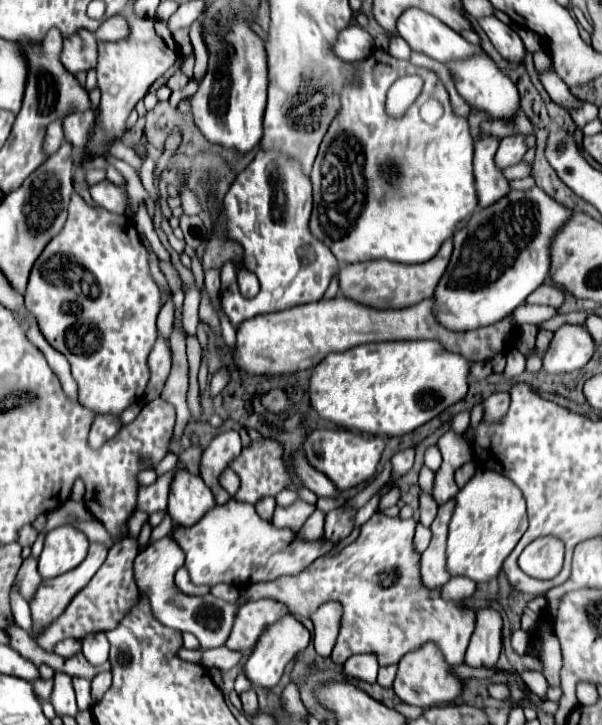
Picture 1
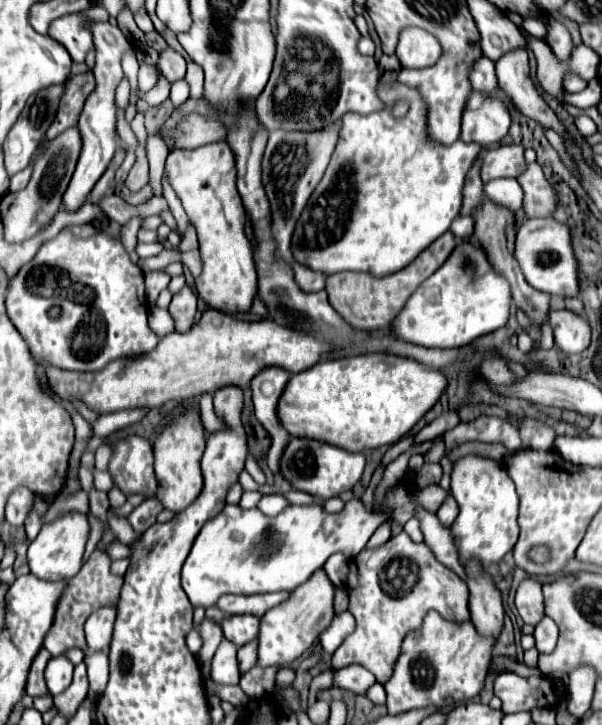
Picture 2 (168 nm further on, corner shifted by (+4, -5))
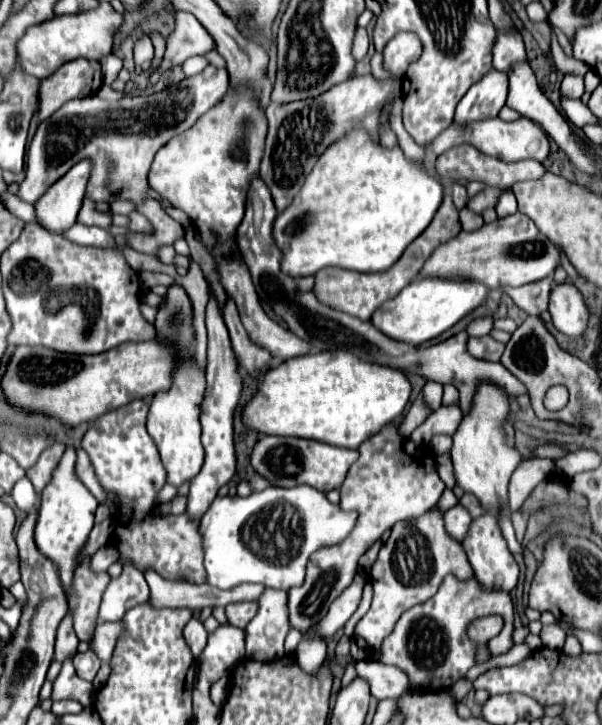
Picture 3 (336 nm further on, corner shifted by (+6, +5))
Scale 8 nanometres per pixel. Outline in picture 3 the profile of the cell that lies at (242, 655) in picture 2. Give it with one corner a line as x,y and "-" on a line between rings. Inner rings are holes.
263,591
257,615
245,627
249,659
275,661
285,653
283,641
291,629
289,609
285,609
285,597
285,591

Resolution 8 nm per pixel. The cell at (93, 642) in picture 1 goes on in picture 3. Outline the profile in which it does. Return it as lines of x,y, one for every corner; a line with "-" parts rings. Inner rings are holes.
125,565
121,577
111,579
103,593
103,601
99,607
99,621
121,621
125,609
129,605
141,605
141,601
149,599
149,585
139,569
133,565

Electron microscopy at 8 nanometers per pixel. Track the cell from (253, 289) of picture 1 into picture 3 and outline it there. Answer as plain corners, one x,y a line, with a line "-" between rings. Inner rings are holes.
231,85
229,93
225,93
225,97
209,109
209,113
203,113
191,129
169,139
157,151
149,171
149,183
159,195
167,197
173,207
191,217
191,223
201,233
205,247
217,259
221,283
227,295
235,299
241,321
249,337
253,337
253,343
263,345
263,349
269,349
273,357
285,361
289,357
309,353
309,343
285,331
265,315
247,265
235,257
235,231
245,213
245,189
249,189
249,177
259,171
265,135
265,109
257,109
249,93
237,93

